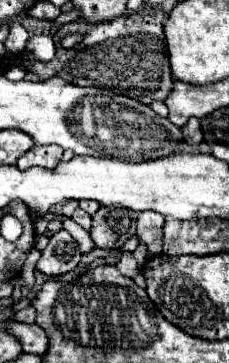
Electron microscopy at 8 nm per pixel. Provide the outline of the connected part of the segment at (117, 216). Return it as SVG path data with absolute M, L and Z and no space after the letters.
M100 207L92 215L92 241L96 247L122 247L136 233L136 213L124 207Z

